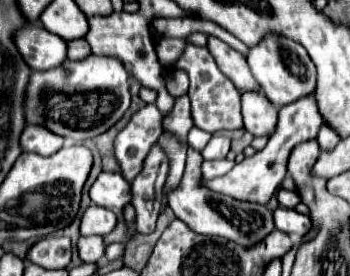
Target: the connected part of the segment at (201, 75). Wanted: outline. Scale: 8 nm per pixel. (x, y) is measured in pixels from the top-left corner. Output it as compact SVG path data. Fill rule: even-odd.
M192 42L186 44L182 56L174 64L174 68L184 70L190 78L190 102L192 102L192 118L194 124L206 132L218 132L218 130L238 130L244 128L242 114L240 114L240 94L234 88L234 84L218 70L212 54L206 46L196 46Z

